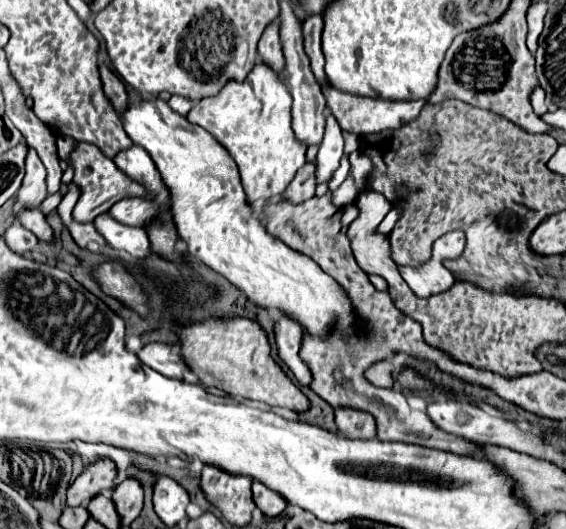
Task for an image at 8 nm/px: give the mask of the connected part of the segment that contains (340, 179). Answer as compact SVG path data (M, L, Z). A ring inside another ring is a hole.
M344 154L341 158L339 168L334 172L332 179L329 181L329 190L335 191L344 182L349 170L349 156Z

